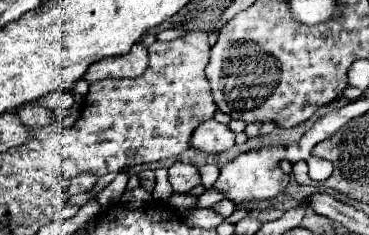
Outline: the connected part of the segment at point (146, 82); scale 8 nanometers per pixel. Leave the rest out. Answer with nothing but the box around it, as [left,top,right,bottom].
[32,30,218,180]

